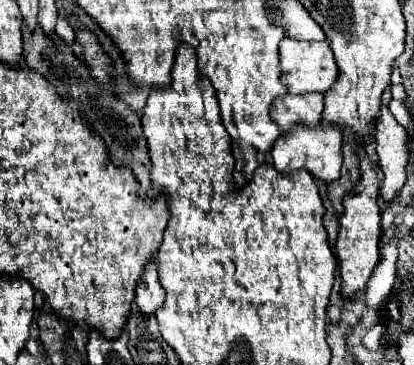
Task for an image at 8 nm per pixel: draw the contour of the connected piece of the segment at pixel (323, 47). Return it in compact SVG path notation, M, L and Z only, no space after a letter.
M283 37L279 43L279 65L281 65L281 83L289 93L327 93L329 87L337 79L337 65L333 59L333 51L327 41L297 41L291 37Z

